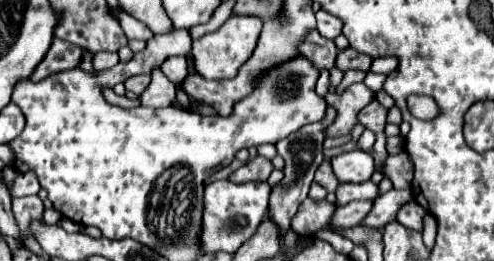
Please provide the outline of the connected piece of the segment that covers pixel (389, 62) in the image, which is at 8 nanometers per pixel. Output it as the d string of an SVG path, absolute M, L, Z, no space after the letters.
M377 57L377 59L373 59L371 71L373 71L373 73L389 75L395 67L397 67L397 59L395 59L395 57Z

